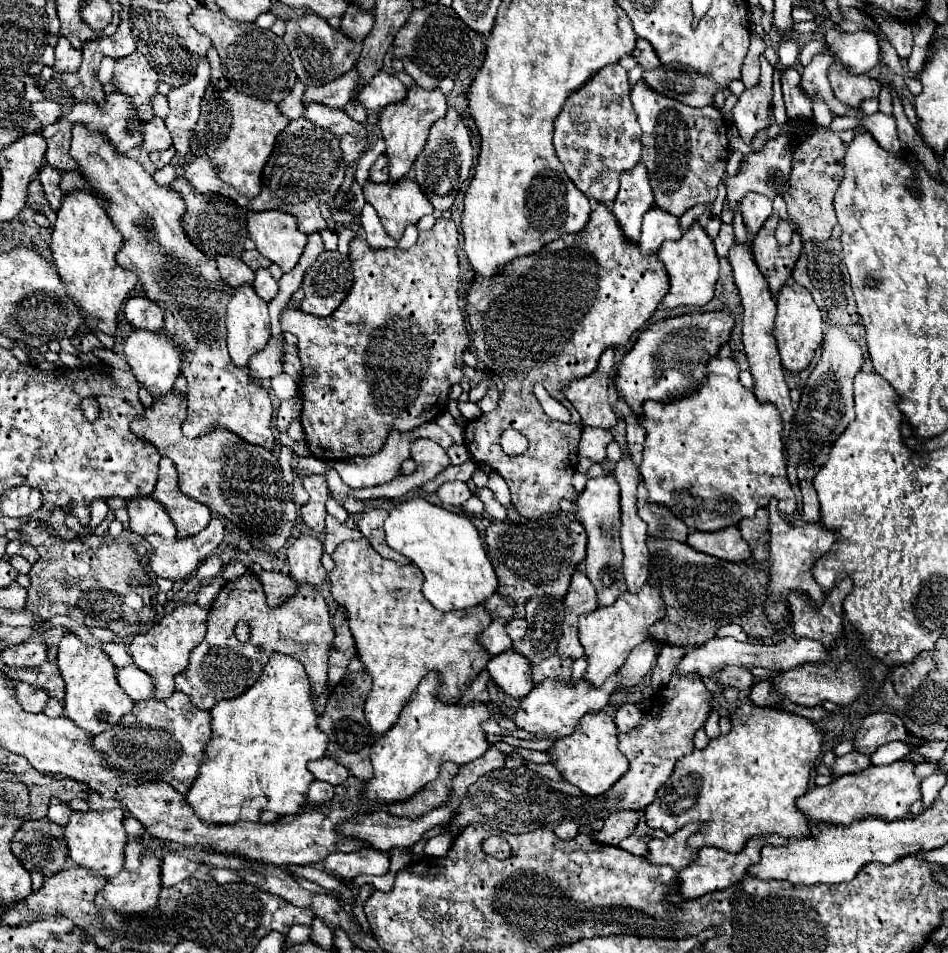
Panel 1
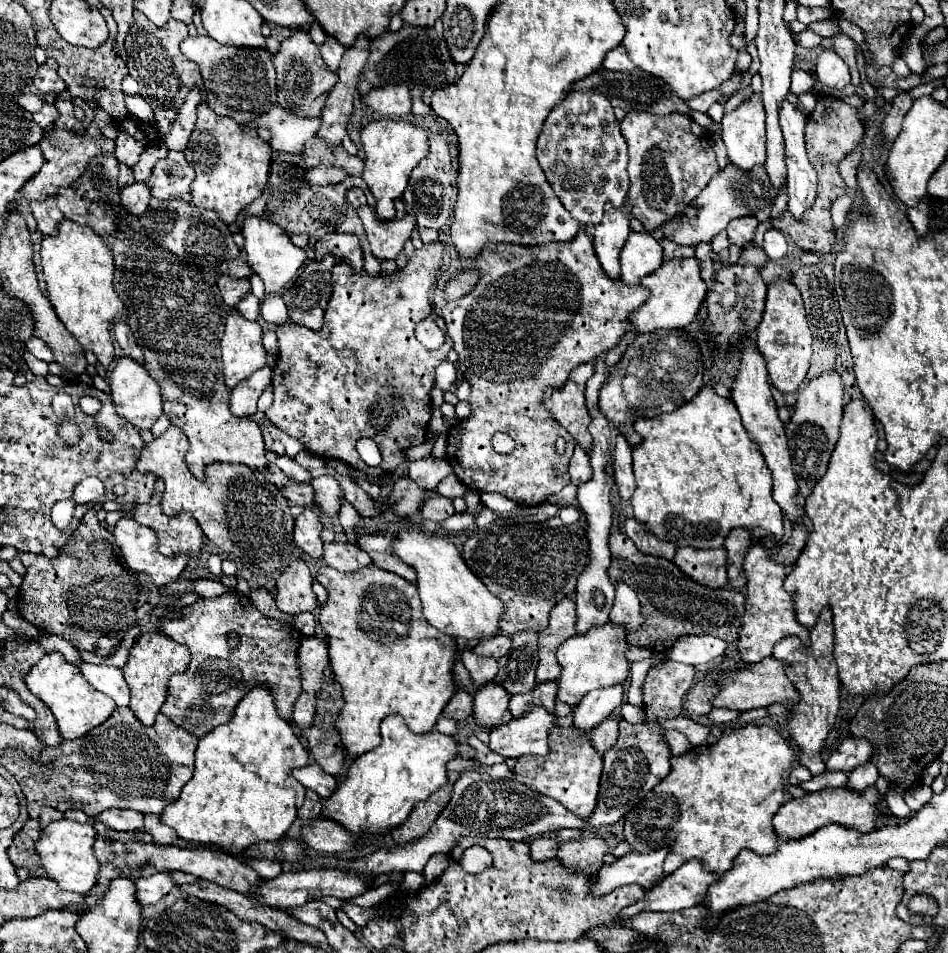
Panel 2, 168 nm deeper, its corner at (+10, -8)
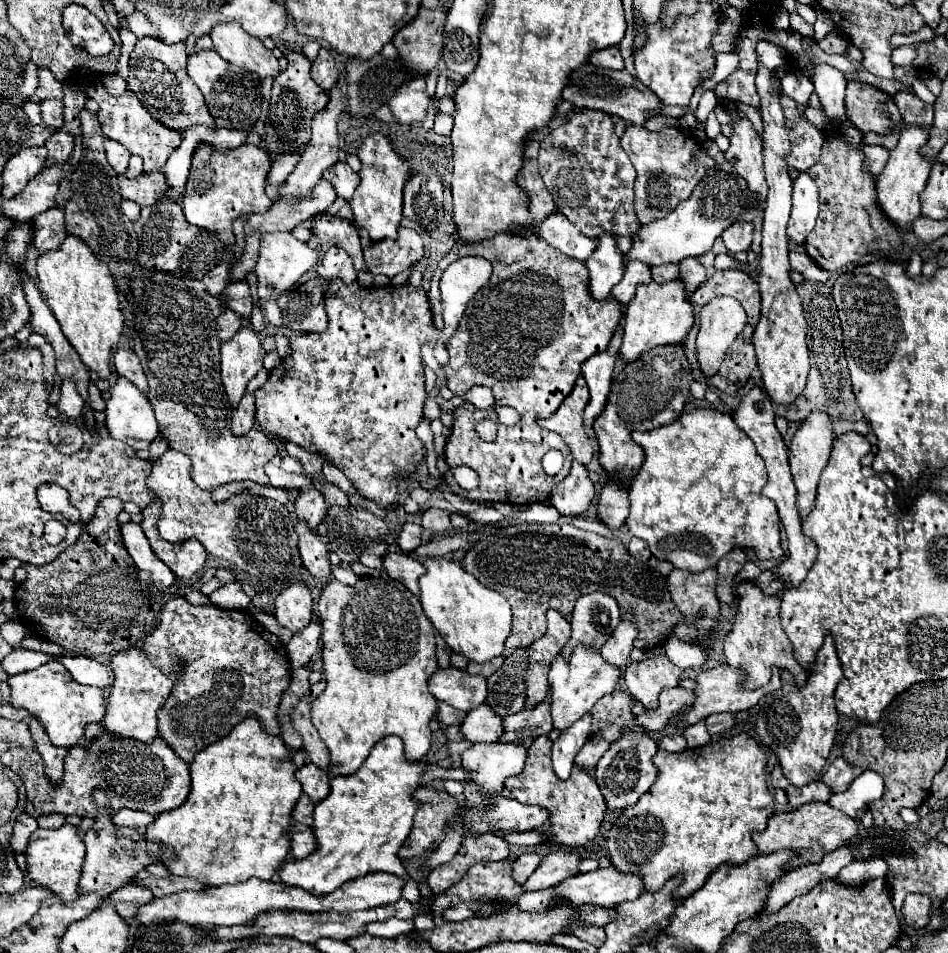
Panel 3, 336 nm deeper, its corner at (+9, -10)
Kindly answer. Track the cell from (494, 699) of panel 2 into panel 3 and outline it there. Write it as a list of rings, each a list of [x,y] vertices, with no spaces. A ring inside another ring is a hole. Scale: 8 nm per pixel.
[[[486,704],[478,706],[476,710],[470,710],[464,724],[460,726],[462,736],[468,742],[498,742],[504,728],[502,728],[502,720],[496,718],[496,714],[492,714],[492,710],[488,710]]]

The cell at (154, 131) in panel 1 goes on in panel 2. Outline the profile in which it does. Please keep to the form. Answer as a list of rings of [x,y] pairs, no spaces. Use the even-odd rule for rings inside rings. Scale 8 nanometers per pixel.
[[[119,132],[117,140],[115,140],[117,148],[115,148],[115,158],[121,162],[121,164],[127,164],[127,166],[135,166],[143,154],[143,144],[129,136],[127,132]]]

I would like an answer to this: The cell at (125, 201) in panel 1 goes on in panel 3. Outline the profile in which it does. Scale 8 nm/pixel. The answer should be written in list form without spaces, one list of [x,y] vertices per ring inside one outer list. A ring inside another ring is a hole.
[[[144,274],[142,278],[134,278],[130,282],[132,302],[136,302],[134,310],[134,346],[132,350],[138,354],[144,374],[150,384],[148,400],[156,412],[156,422],[160,436],[168,442],[170,448],[184,452],[192,462],[192,480],[202,490],[216,490],[222,484],[234,480],[250,480],[260,486],[268,484],[268,476],[264,472],[264,464],[278,454],[278,446],[272,438],[268,438],[260,430],[250,430],[246,436],[236,438],[230,430],[230,412],[232,406],[228,396],[224,394],[224,386],[220,380],[220,342],[216,342],[216,316],[222,312],[216,296],[204,294],[204,284],[200,280],[176,278],[172,274]]]

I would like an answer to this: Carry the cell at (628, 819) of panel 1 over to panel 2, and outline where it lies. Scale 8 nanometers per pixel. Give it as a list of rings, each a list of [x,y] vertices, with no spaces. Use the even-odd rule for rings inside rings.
[[[587,836],[581,840],[561,842],[557,858],[573,870],[585,870],[593,874],[603,866],[603,856],[607,854],[607,850],[609,846],[603,838]]]

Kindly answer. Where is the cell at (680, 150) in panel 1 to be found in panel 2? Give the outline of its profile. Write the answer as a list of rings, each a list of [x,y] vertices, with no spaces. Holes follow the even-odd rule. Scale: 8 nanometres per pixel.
[[[629,112],[621,120],[621,132],[629,144],[629,204],[631,214],[653,232],[665,220],[681,214],[699,192],[719,172],[709,132],[685,114],[657,116],[647,112]]]

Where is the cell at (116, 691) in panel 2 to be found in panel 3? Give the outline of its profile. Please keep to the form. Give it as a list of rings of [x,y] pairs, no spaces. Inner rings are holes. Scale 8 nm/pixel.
[[[82,654],[66,656],[60,658],[60,662],[66,666],[66,670],[72,674],[72,678],[78,684],[96,686],[96,688],[108,688],[112,684],[110,670],[90,656],[82,656]]]

